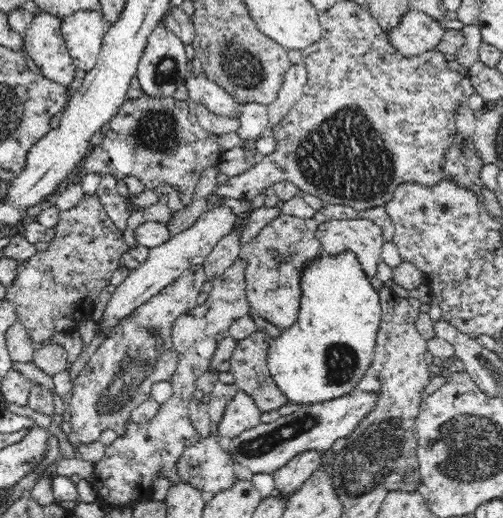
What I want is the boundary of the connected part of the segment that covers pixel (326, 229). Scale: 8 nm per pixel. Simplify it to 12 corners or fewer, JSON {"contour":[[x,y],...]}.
{"contour":[[329,220],[315,233],[325,255],[357,256],[376,277],[385,240],[375,222]]}

